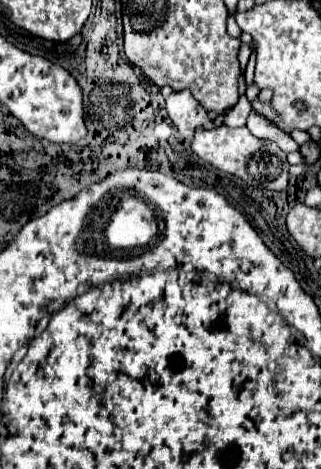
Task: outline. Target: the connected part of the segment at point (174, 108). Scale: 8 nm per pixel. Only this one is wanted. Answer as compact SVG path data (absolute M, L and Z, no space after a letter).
M189 89L175 91L167 97L167 113L183 139L193 137L197 127L213 129L213 123L211 123L207 111L189 93Z

